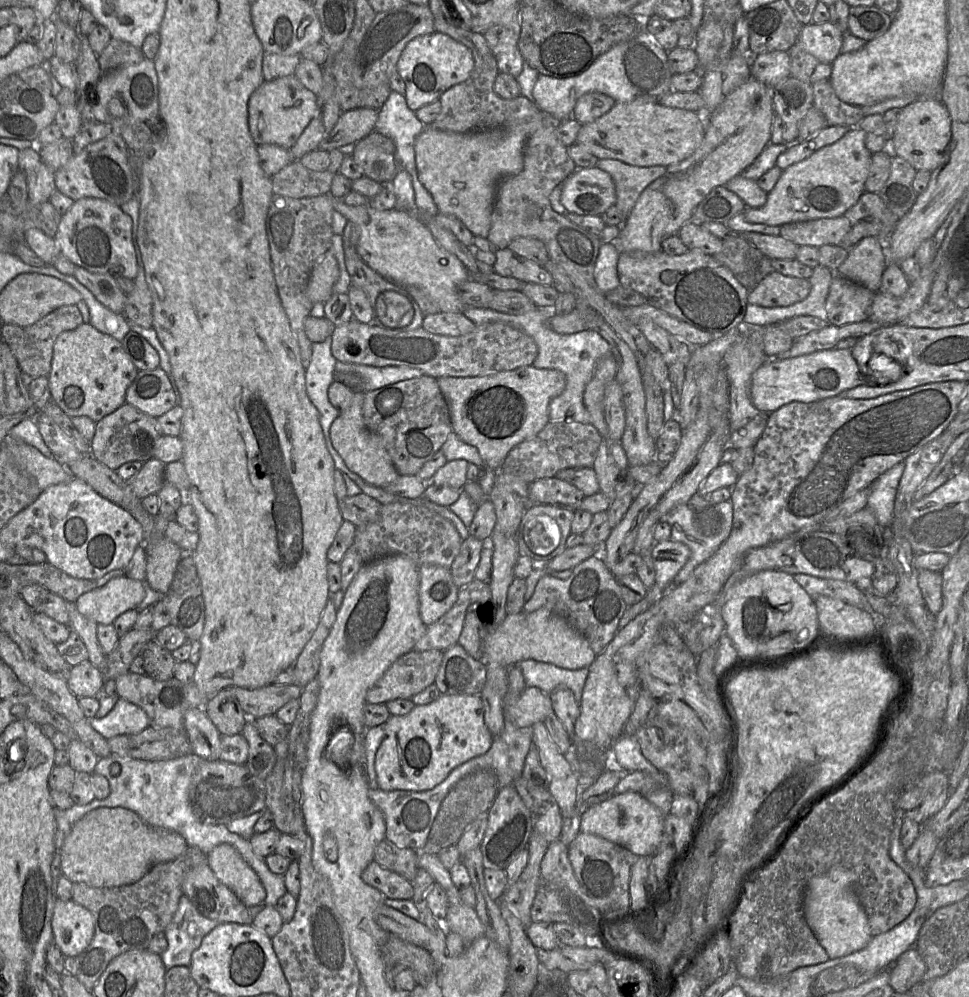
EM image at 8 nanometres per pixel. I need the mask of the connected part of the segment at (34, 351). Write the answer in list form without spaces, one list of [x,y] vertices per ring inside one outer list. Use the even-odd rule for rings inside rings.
[[[75,304],[64,305],[51,311],[31,325],[3,324],[1,335],[17,358],[22,371],[31,378],[47,376],[51,370],[54,343],[60,333],[84,323],[82,314]]]

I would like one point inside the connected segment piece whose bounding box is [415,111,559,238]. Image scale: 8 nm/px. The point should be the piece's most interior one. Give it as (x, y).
(462, 171)

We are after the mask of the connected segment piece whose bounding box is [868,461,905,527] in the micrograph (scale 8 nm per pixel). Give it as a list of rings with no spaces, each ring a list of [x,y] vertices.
[[[900,462],[883,473],[871,487],[868,507],[875,514],[882,526],[891,526],[897,489],[905,469],[905,463]]]

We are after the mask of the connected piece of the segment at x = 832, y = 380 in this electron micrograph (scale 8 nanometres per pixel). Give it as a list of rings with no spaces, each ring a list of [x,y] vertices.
[[[830,349],[789,359],[770,359],[760,366],[753,374],[749,394],[752,403],[757,409],[766,413],[774,413],[782,406],[791,402],[812,403],[836,397],[843,391],[860,385],[883,386],[891,382],[891,379],[876,374],[880,372],[879,368],[875,368],[873,364],[871,364],[871,367],[875,369],[875,372],[872,372],[873,377],[863,374],[853,357],[852,349]]]

